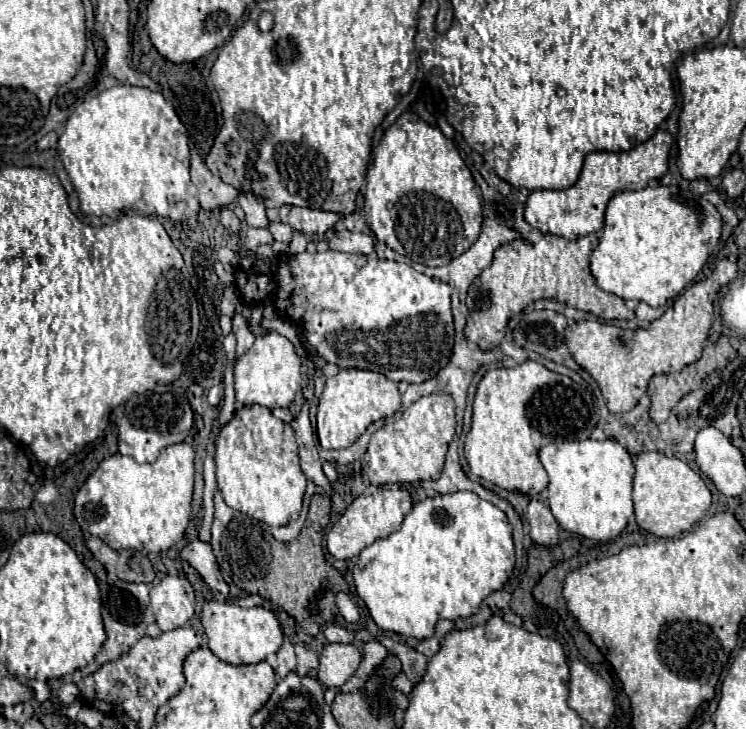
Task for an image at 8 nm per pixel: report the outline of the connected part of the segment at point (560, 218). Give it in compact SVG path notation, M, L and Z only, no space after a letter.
M657 131L645 143L639 143L631 151L609 153L593 151L585 157L583 171L575 185L567 189L537 189L531 191L525 203L525 221L537 227L541 233L559 235L563 239L577 239L579 235L595 233L603 227L603 215L609 199L627 189L643 189L651 179L661 179L667 173L667 157L671 147L671 135Z

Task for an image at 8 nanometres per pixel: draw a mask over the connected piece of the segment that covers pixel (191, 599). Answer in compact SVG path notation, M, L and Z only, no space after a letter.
M165 577L151 589L151 607L161 631L183 627L195 615L195 591L183 577Z

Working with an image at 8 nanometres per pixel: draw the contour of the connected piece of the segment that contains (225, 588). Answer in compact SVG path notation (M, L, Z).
M197 539L197 541L189 543L187 547L183 547L181 555L183 555L185 561L189 561L199 571L199 575L203 577L203 581L213 591L221 593L223 597L229 595L229 585L221 579L221 571L217 567L217 561L215 561L215 555L213 555L209 543L203 543L203 541Z

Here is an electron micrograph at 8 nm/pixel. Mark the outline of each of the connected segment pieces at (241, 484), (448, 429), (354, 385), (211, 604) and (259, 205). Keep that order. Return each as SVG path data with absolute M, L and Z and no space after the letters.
M261 405L241 407L221 429L217 439L217 487L225 503L271 527L281 527L299 517L307 479L299 469L297 441L291 425L277 419Z
M429 395L415 401L405 409L397 419L385 423L379 431L373 433L363 473L371 485L387 483L413 483L413 481L431 481L441 475L447 447L455 433L455 403L449 395Z
M341 369L335 377L329 377L317 407L317 437L323 449L349 447L367 425L393 415L401 407L401 395L397 385L381 373L363 369Z
M209 599L201 609L201 625L209 639L209 649L231 665L249 665L263 661L269 653L275 653L283 643L283 631L273 611L263 607L243 609L239 605L229 605L217 599Z
M241 191L237 195L237 205L245 211L245 223L249 227L267 227L269 221L265 217L265 203L253 191Z

